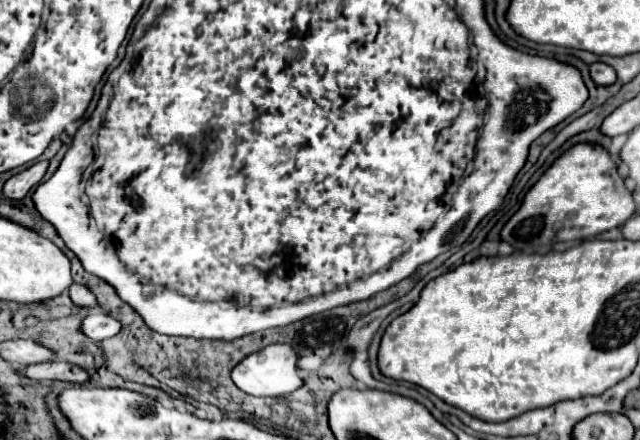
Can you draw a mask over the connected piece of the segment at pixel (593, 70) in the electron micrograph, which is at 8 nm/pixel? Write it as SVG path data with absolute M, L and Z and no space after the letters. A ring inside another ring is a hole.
M593 63L593 65L589 65L589 75L591 75L591 79L597 85L611 85L611 83L617 81L617 75L605 63Z

